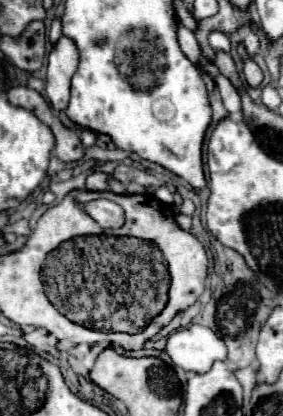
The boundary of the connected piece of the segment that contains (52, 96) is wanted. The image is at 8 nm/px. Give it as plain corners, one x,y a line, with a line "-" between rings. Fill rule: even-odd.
62,36
48,56
46,94
54,110
66,110
70,98
70,80
78,68
78,48
66,36

